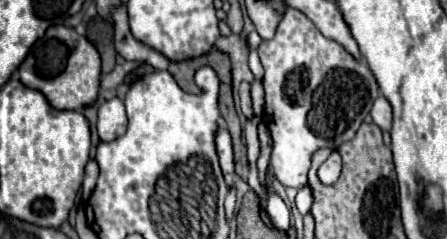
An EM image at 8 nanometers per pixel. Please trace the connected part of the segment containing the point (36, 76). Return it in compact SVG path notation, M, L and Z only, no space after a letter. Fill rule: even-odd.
M56 24L30 48L24 62L18 66L20 82L24 86L42 92L56 110L84 110L98 98L100 88L100 54L98 50L80 36L74 28Z

